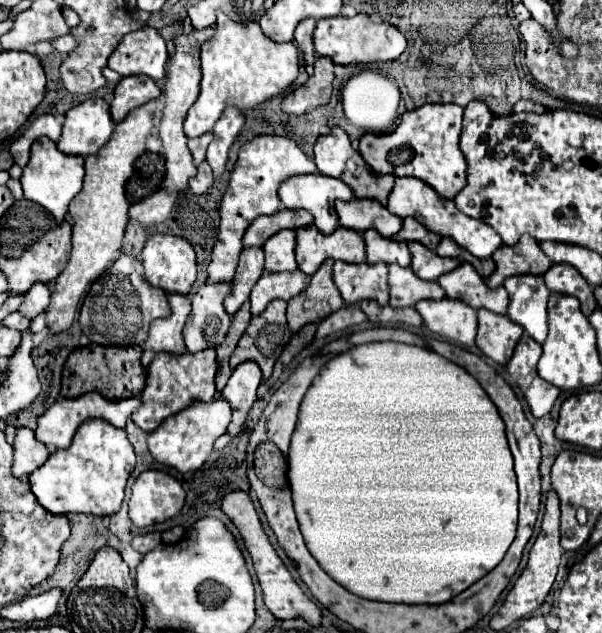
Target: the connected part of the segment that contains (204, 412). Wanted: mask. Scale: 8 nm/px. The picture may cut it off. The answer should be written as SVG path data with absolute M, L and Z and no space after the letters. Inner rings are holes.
M217 394L213 398L213 402L209 404L203 404L203 402L197 402L195 406L189 406L185 408L183 412L175 414L175 416L169 416L157 430L153 430L149 436L147 436L147 442L149 442L149 452L151 456L163 464L163 466L169 466L169 468L175 468L177 472L193 472L193 470L199 470L209 454L213 452L213 442L215 438L219 438L227 426L231 422L231 408L229 404Z

